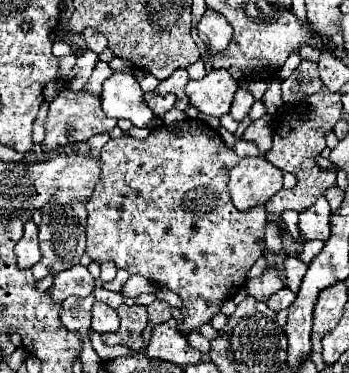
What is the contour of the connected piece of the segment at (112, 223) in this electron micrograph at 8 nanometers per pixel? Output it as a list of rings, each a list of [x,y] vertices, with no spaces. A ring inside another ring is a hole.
[[[181,120],[181,122],[175,122],[171,126],[167,124],[161,124],[157,126],[149,138],[145,140],[135,140],[135,138],[129,138],[129,136],[123,136],[123,138],[113,138],[109,140],[103,148],[101,148],[101,180],[99,184],[95,186],[95,192],[93,196],[89,198],[87,202],[87,214],[89,214],[89,220],[87,220],[87,254],[91,256],[91,260],[97,260],[97,262],[105,262],[105,260],[111,260],[117,264],[117,268],[123,268],[127,270],[129,274],[141,274],[141,276],[147,276],[149,280],[153,282],[163,282],[167,284],[169,290],[177,292],[179,298],[183,300],[185,308],[181,310],[183,314],[183,322],[181,322],[181,330],[183,332],[191,332],[195,330],[197,326],[203,326],[207,324],[219,310],[221,310],[221,302],[225,298],[231,298],[239,288],[243,288],[245,284],[245,274],[249,272],[249,268],[257,262],[259,256],[265,254],[265,206],[259,204],[255,208],[249,208],[245,212],[237,210],[233,204],[231,204],[231,196],[229,196],[229,190],[227,190],[227,176],[229,176],[229,168],[235,166],[239,162],[239,156],[233,152],[231,146],[227,146],[223,142],[223,138],[219,136],[217,130],[209,128],[205,122],[199,122],[199,120]]]

